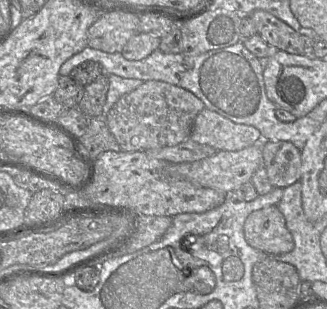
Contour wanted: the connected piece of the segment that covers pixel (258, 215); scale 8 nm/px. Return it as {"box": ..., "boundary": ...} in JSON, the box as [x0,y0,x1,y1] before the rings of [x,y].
{"box":[244,205,294,255],"boundary":[[[277,205],[252,212],[246,219],[244,235],[247,243],[269,255],[281,255],[294,249],[294,240]]]}

